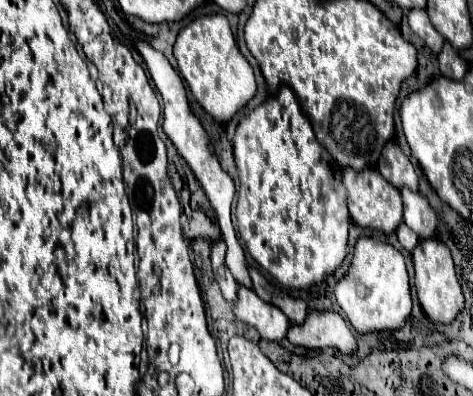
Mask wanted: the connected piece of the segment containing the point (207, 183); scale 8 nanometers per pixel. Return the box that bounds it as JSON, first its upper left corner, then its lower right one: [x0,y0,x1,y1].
[136,39,252,287]

